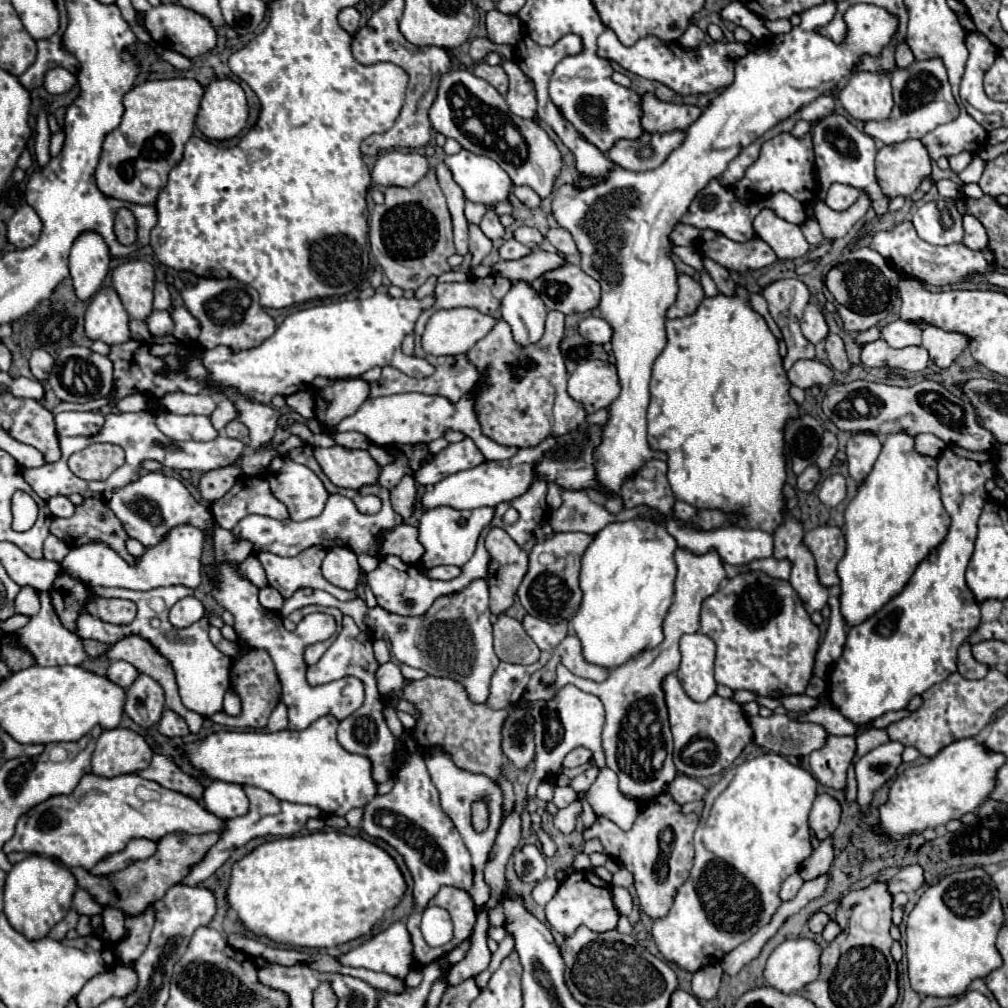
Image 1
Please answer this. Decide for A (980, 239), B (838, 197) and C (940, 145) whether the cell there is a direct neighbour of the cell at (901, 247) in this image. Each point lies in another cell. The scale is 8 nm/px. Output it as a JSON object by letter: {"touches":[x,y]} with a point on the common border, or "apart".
{"A":{"touches":[971,248]},"B":"apart","C":"apart"}

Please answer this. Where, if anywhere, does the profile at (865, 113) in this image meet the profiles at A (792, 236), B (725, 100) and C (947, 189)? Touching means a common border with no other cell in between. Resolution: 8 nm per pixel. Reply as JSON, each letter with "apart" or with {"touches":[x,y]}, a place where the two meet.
{"A":"apart","B":{"touches":[845,79]},"C":"apart"}

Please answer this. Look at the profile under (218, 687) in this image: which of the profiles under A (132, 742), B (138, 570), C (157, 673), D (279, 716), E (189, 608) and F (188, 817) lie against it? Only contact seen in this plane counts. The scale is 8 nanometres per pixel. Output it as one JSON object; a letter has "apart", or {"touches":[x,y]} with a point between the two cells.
{"A":"apart","B":{"touches":[144,590]},"C":{"touches":[171,666]},"D":"apart","E":{"touches":[178,626]},"F":"apart"}

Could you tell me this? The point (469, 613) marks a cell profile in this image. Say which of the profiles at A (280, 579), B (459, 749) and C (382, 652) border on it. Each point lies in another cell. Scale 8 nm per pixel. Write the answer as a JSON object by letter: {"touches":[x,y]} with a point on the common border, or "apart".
{"A":{"touches":[322,590]},"B":{"touches":[461,684]},"C":{"touches":[386,641]}}

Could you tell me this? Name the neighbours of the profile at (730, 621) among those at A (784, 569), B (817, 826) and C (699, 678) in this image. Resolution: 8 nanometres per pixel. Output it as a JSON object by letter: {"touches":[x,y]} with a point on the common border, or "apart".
{"A":{"touches":[766,574]},"B":"apart","C":{"touches":[715,654]}}

